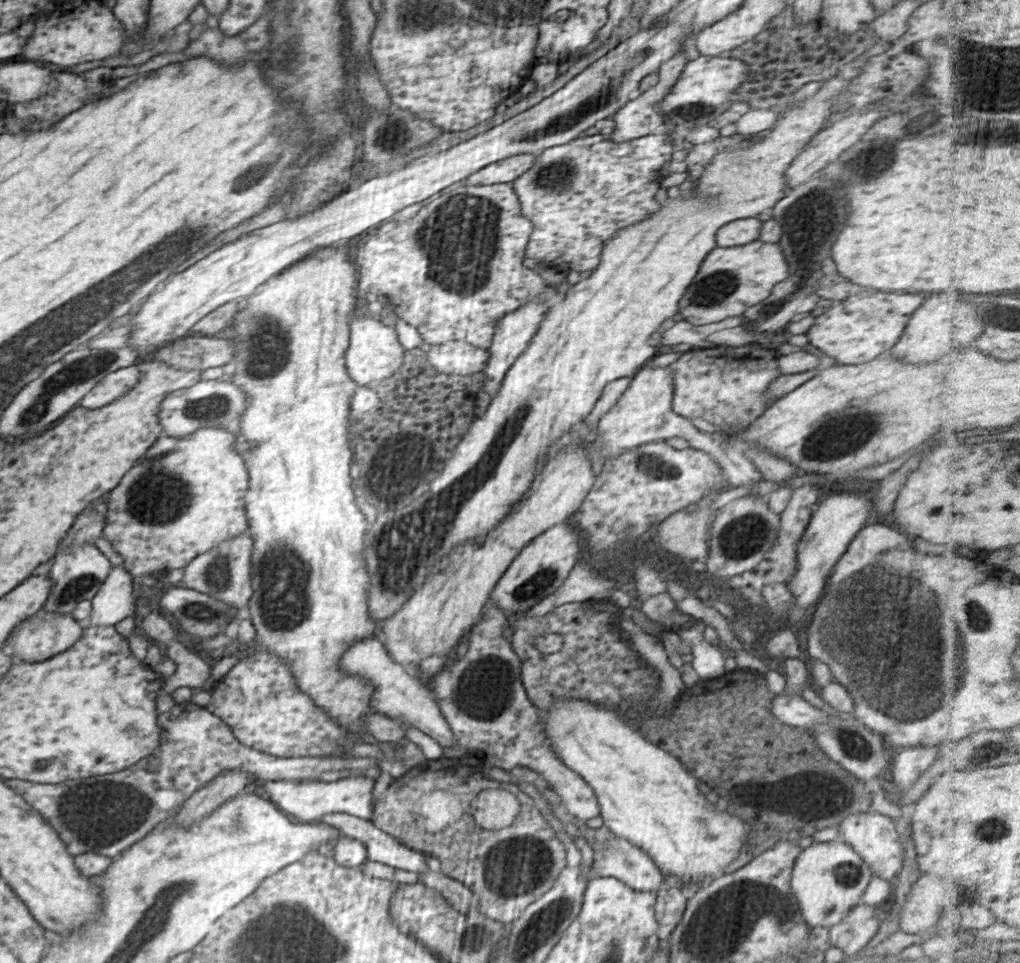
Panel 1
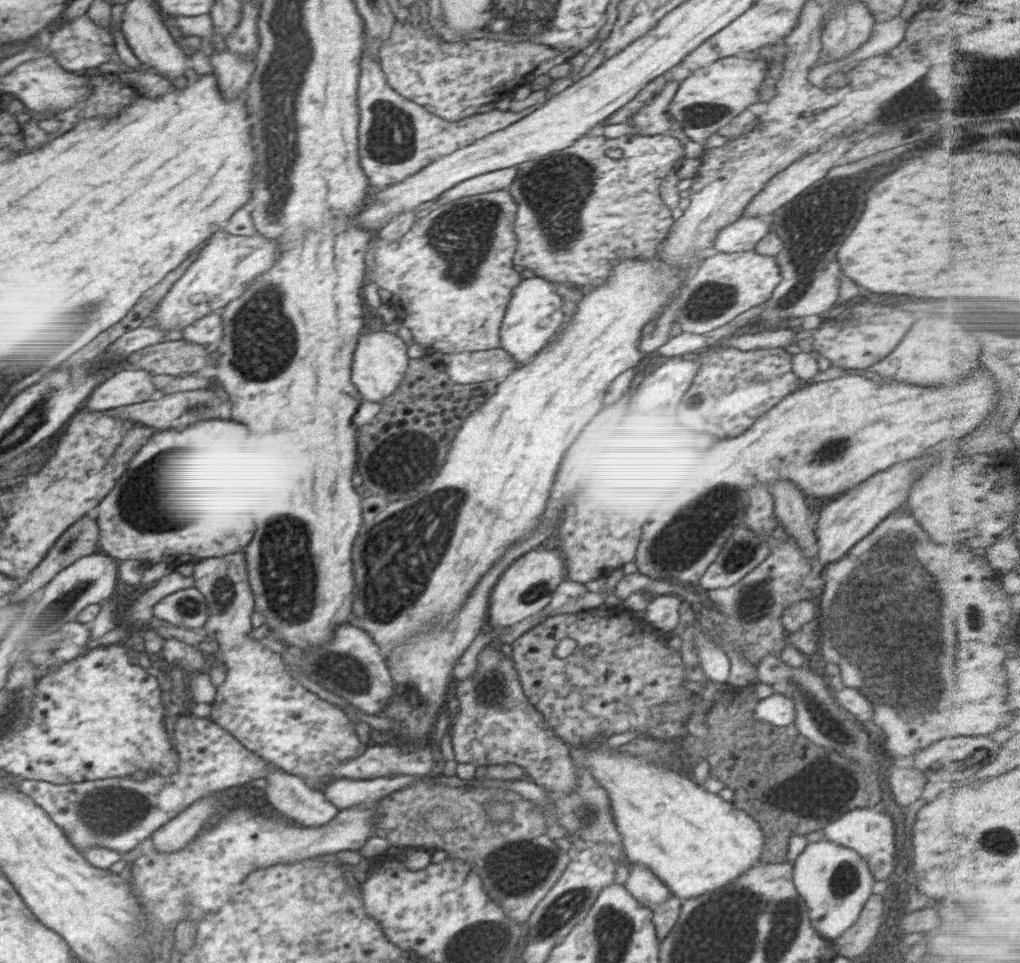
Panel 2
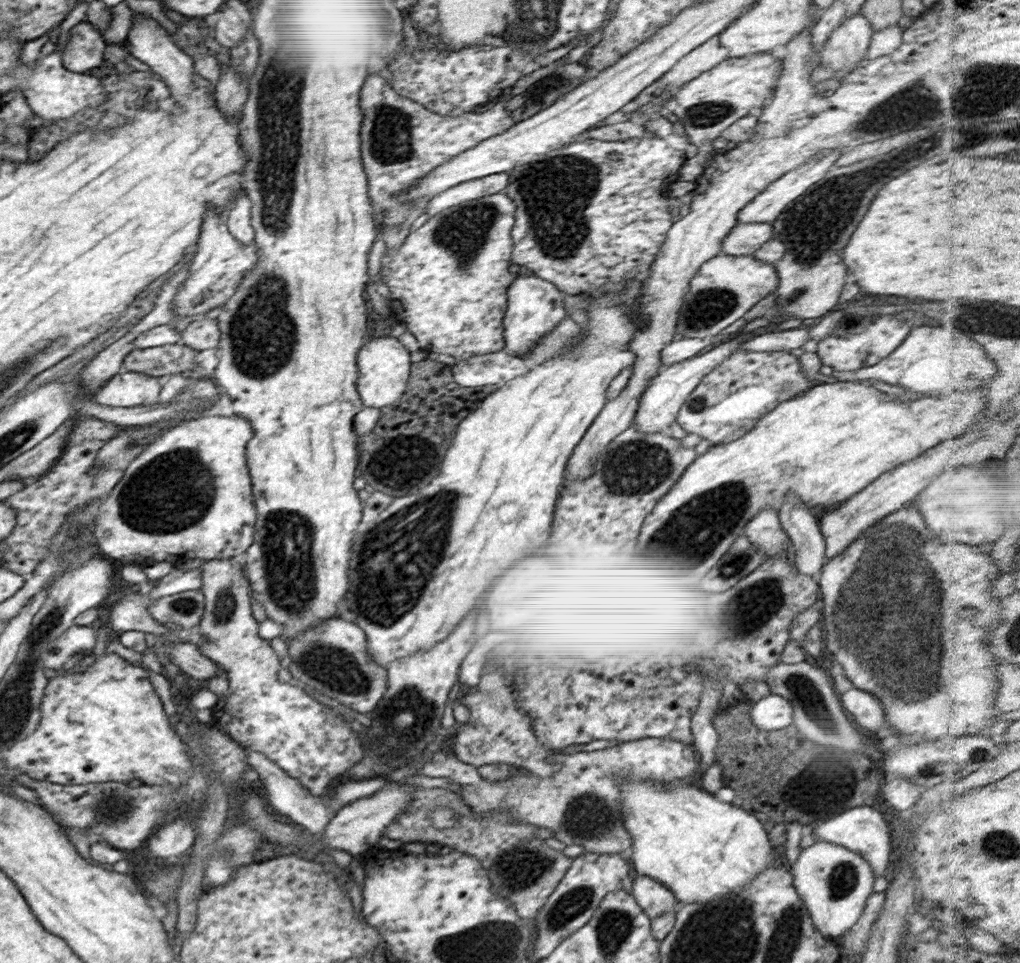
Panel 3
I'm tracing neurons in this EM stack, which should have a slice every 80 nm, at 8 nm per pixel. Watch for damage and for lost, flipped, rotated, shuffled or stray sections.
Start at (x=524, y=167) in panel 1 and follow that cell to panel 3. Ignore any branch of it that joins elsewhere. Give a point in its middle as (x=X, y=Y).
(x=494, y=184)

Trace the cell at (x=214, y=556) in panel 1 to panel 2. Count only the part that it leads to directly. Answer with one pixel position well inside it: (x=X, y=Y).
(x=269, y=713)

